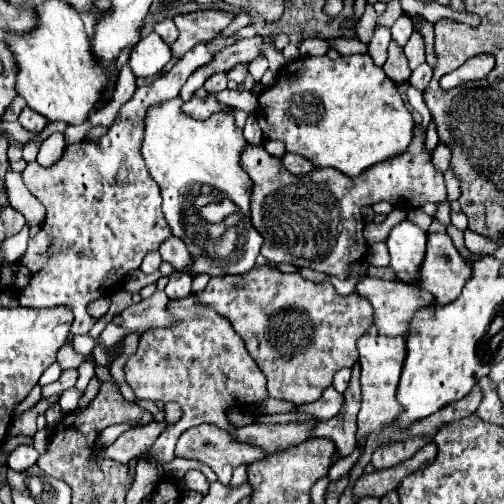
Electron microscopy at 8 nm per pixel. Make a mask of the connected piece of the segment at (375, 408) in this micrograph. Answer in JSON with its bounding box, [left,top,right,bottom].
[357,328,406,438]

